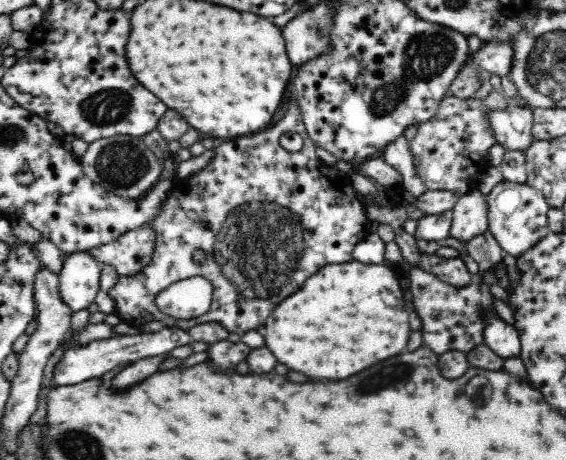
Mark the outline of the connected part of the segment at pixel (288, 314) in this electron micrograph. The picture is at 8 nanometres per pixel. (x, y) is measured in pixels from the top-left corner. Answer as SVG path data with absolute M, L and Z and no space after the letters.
M350 260L342 264L326 264L306 280L304 288L272 312L262 334L266 338L266 346L274 352L278 362L290 370L302 372L316 380L344 380L364 368L370 368L378 360L406 351L411 328L403 296L398 278L389 263L364 264Z

